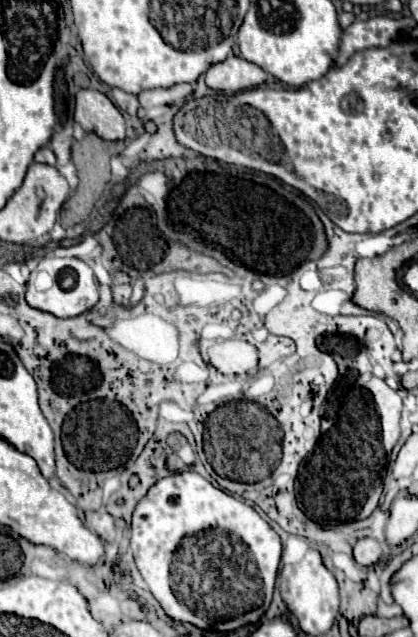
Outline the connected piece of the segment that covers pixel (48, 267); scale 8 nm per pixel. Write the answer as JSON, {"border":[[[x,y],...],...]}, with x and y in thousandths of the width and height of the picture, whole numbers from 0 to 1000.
{"border":[[[98,407],[93,416],[74,425],[65,441],[65,476],[84,485],[112,488],[132,498],[184,498],[227,482],[237,473],[232,438],[222,422],[194,407]]]}

